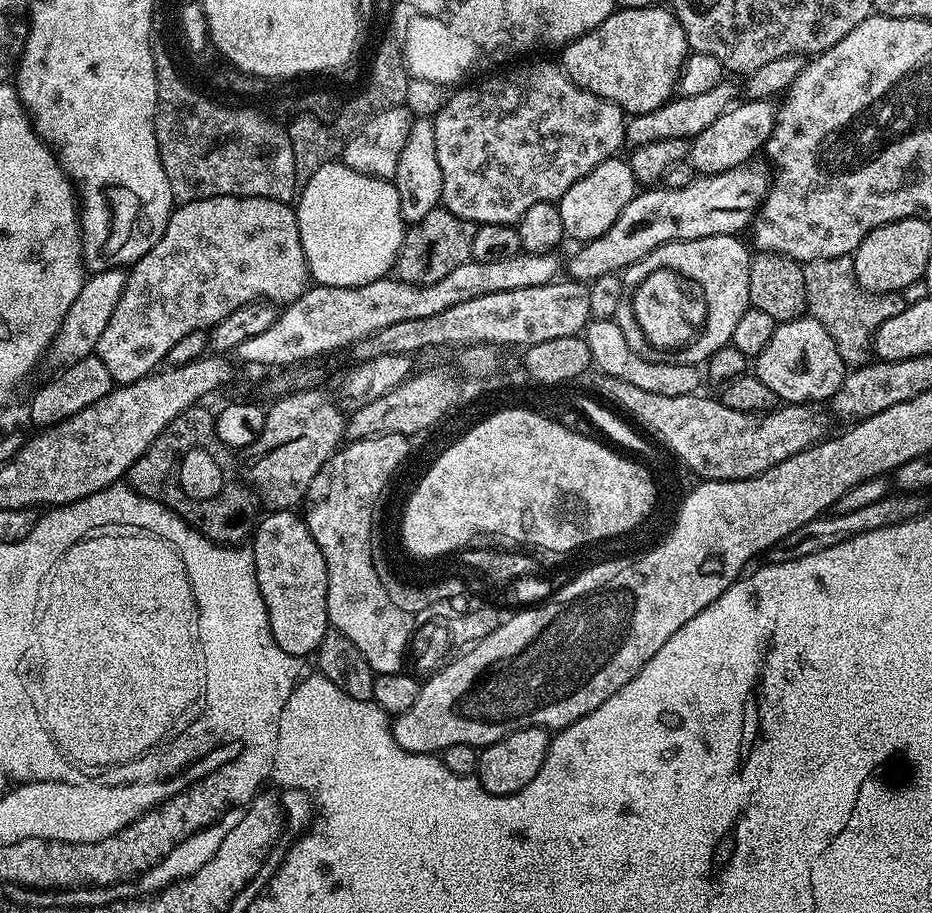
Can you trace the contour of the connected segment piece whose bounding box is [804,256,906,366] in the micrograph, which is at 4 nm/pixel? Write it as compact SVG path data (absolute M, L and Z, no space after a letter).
M852 256L838 258L818 258L804 264L806 278L807 311L812 319L826 326L826 334L834 338L834 346L838 346L838 354L845 365L859 366L869 363L872 352L872 337L876 335L878 326L886 322L886 318L894 318L894 314L902 314L906 307L901 293L868 292L856 281Z

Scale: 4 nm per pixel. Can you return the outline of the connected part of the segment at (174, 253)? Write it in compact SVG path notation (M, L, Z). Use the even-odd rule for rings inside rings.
M219 196L218 198L202 198L189 204L180 204L173 211L172 217L168 219L168 225L162 238L158 238L156 245L131 267L122 298L118 298L118 306L114 306L114 314L110 314L110 323L106 325L106 330L102 330L102 338L98 338L98 346L94 354L104 363L106 370L110 370L110 378L113 382L117 385L129 384L157 371L167 361L170 350L174 350L174 345L181 338L186 338L186 334L199 328L212 329L218 322L222 322L222 318L226 318L226 314L234 314L238 306L246 306L252 300L263 298L287 306L298 299L303 292L307 292L309 287L308 263L306 254L302 250L296 210L292 204L283 204L274 198L254 198L253 196ZM196 268L200 268L200 284L196 284Z

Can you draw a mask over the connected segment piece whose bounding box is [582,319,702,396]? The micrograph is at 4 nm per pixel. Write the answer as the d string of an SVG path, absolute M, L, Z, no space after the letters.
M591 319L588 322L587 328L584 329L582 333L582 337L584 338L587 346L589 347L590 354L592 355L592 364L595 365L597 368L600 367L599 370L603 375L606 376L613 376L616 380L621 380L622 382L626 382L630 386L639 386L641 390L651 390L654 394L670 394L671 396L691 396L693 394L699 393L701 391L700 388L700 376L702 380L702 372L699 367L695 364L671 364L670 362L650 362L647 358L645 358L643 355L640 355L636 351L633 350L631 344L629 344L628 339L626 338L624 334L623 327L615 319Z

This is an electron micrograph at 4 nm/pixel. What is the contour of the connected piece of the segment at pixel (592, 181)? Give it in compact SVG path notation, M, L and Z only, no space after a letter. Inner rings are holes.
M613 158L594 166L594 170L578 178L578 182L574 182L574 186L570 186L570 190L566 190L566 194L562 194L558 202L565 237L569 241L587 242L606 234L606 230L610 230L610 226L618 222L618 214L622 214L622 210L630 206L637 194L634 170L630 170L627 159Z

